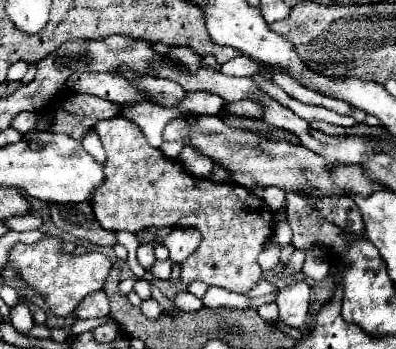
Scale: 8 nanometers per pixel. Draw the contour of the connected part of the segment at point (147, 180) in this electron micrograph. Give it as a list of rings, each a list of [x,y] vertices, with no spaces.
[[[121,117],[121,119],[105,119],[105,121],[101,121],[101,123],[95,125],[95,131],[97,131],[97,135],[99,135],[99,139],[101,139],[101,143],[103,143],[105,151],[107,151],[105,179],[103,179],[103,183],[95,189],[95,197],[93,197],[93,203],[91,203],[91,205],[93,205],[93,213],[95,213],[95,217],[97,217],[97,221],[99,221],[99,225],[101,225],[103,229],[107,229],[107,231],[129,231],[129,233],[139,233],[139,231],[149,229],[149,227],[199,229],[199,233],[201,233],[201,243],[199,243],[199,247],[195,249],[193,255],[189,255],[189,257],[181,263],[181,277],[187,279],[187,285],[193,283],[193,281],[203,281],[203,283],[207,283],[207,285],[225,287],[225,289],[235,291],[235,293],[241,293],[241,295],[245,295],[251,287],[255,287],[255,279],[261,277],[261,267],[259,267],[257,257],[259,257],[261,249],[265,247],[265,243],[269,241],[269,237],[273,235],[273,229],[275,229],[275,219],[273,219],[271,209],[267,207],[267,203],[265,203],[263,199],[259,199],[259,197],[253,195],[249,189],[245,189],[245,187],[241,187],[241,185],[235,185],[235,183],[215,183],[215,181],[209,181],[209,179],[197,179],[197,177],[193,177],[193,175],[189,175],[179,161],[167,159],[159,149],[153,149],[153,147],[147,143],[147,139],[145,139],[145,135],[141,133],[141,129],[139,129],[133,121],[129,121],[129,119],[125,119],[125,117]]]

